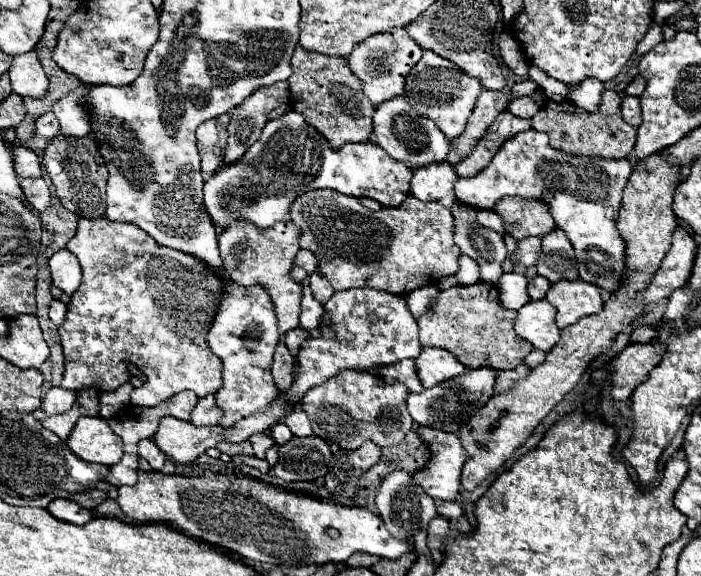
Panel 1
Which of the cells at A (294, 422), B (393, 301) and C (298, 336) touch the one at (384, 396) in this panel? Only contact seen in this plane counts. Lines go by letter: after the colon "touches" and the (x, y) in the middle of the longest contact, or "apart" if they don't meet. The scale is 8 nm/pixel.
A: touches (307, 417)
B: touches (330, 377)
C: apart

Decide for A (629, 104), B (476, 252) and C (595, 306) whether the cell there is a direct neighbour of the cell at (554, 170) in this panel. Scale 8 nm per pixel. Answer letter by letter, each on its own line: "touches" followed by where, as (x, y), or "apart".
A: apart
B: touches (467, 205)
C: touches (590, 283)

